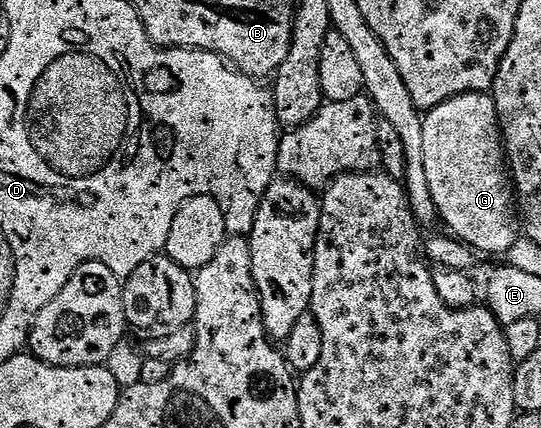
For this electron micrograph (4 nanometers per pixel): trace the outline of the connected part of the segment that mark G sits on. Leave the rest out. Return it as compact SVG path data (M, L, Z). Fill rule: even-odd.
M491 93L459 94L457 98L446 100L427 111L422 137L422 148L426 152L426 180L430 180L430 193L434 196L439 221L444 221L455 237L481 255L507 255L518 237L518 203L514 197L504 139L500 136L500 121Z

